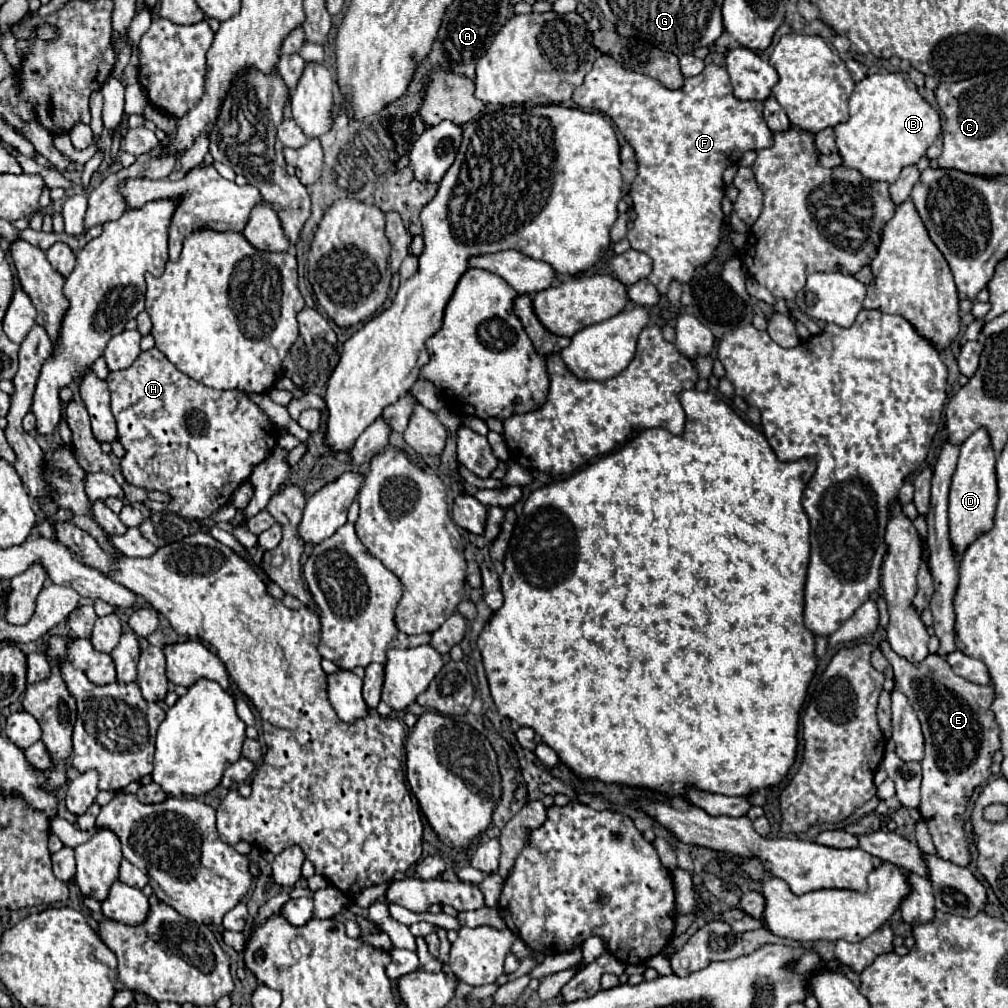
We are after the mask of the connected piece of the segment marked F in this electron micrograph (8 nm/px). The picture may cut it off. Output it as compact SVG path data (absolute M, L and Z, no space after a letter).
M602 55L594 61L592 71L586 73L584 83L574 91L572 99L580 109L596 109L608 115L634 147L638 175L630 185L630 197L636 219L626 237L632 249L644 251L652 257L654 267L648 281L654 283L660 295L666 295L672 281L688 285L694 277L694 269L708 263L720 243L720 231L724 225L720 205L724 197L722 171L730 165L730 159L732 163L738 163L744 151L758 151L772 145L772 131L762 119L762 103L736 99L726 69L714 63L706 65L700 75L688 77L680 89L670 91L650 75L624 69L610 55Z

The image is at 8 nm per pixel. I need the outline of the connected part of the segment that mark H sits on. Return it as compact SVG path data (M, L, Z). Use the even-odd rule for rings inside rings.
M156 347L140 353L140 357L122 371L114 371L106 379L112 393L112 413L118 423L118 441L124 447L120 469L130 485L146 491L170 493L168 503L144 501L148 509L168 509L186 519L208 519L220 507L232 501L234 491L250 479L254 465L260 465L278 443L278 427L262 413L254 401L242 391L210 389L182 371L178 371Z

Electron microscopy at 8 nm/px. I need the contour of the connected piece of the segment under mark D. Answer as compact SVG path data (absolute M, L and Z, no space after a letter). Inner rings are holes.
M980 427L974 431L966 443L962 443L956 471L950 485L950 541L958 553L962 553L978 535L992 527L992 517L996 511L998 487L996 487L996 451L990 441L988 429Z

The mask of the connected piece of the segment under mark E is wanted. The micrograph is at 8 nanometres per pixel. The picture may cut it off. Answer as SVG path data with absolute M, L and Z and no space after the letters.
M886 641L880 649L894 667L898 689L908 697L922 723L926 753L922 759L922 801L918 809L928 823L936 855L966 867L970 863L962 829L966 803L972 791L990 779L992 755L1000 749L1000 727L990 711L994 687L976 685L954 675L946 659L940 655L928 655L928 659L916 667L898 657Z

